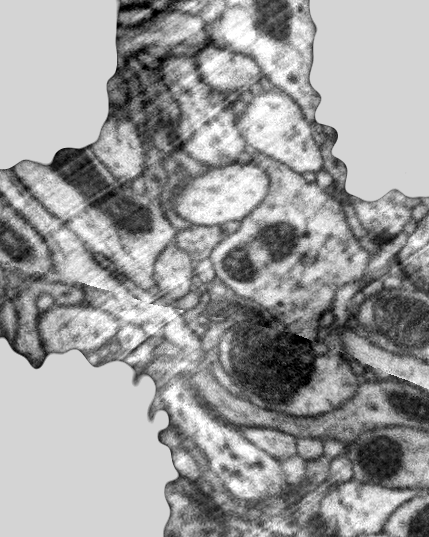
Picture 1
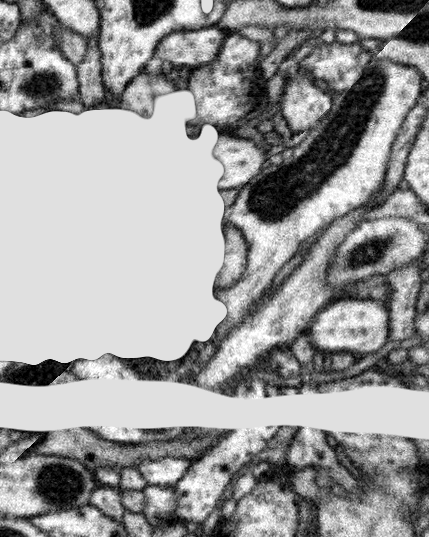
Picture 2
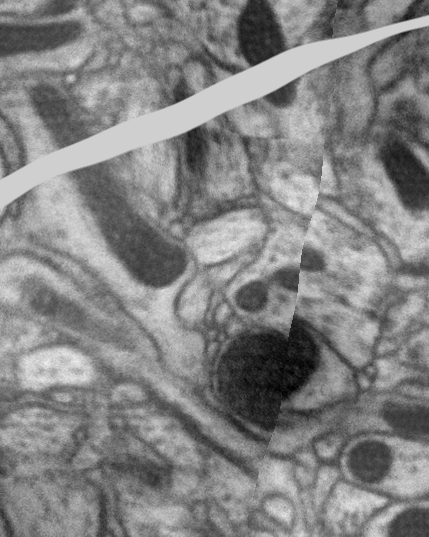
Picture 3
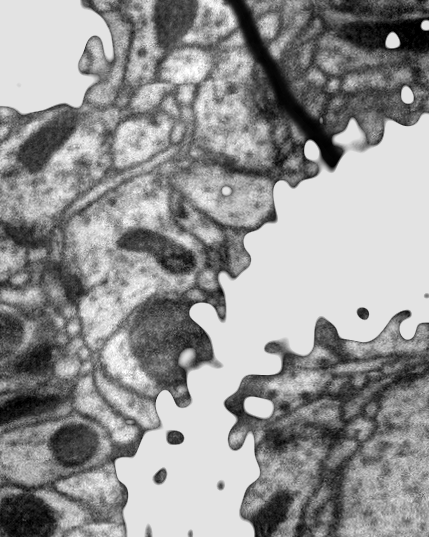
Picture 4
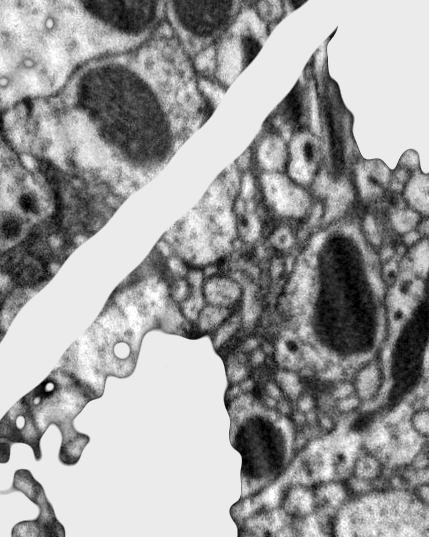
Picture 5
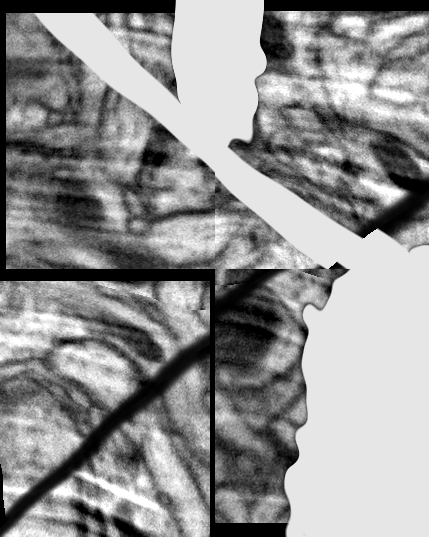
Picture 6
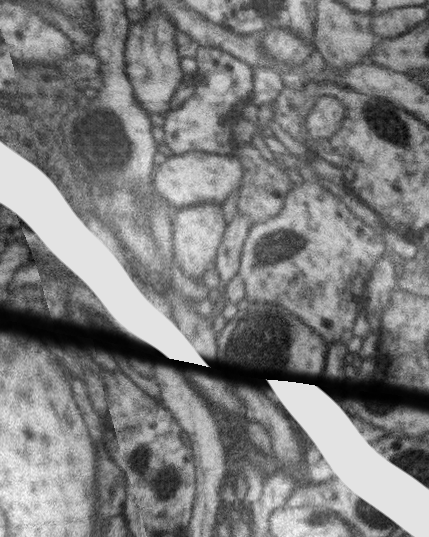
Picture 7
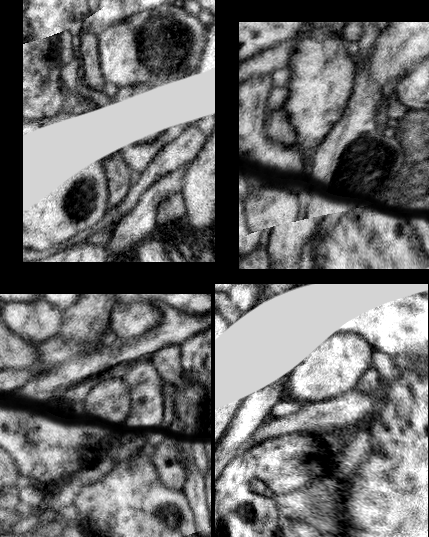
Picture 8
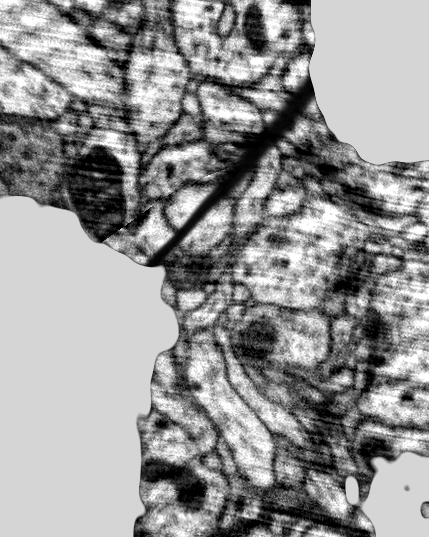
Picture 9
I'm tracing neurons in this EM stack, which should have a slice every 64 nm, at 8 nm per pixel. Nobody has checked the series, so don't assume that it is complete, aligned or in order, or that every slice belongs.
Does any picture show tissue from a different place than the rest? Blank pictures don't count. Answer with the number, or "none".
5

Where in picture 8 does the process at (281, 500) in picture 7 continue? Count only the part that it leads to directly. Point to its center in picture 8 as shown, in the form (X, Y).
(151, 253)

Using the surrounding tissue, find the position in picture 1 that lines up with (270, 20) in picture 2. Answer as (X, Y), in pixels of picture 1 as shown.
(151, 38)

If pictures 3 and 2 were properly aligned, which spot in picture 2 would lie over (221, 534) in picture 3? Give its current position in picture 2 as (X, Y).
(211, 530)

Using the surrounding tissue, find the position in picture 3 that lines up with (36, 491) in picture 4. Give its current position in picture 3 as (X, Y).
(404, 507)

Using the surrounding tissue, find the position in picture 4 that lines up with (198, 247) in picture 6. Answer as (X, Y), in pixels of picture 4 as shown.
(238, 209)

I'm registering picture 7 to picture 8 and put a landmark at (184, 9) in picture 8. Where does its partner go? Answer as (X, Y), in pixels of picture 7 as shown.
(240, 315)

